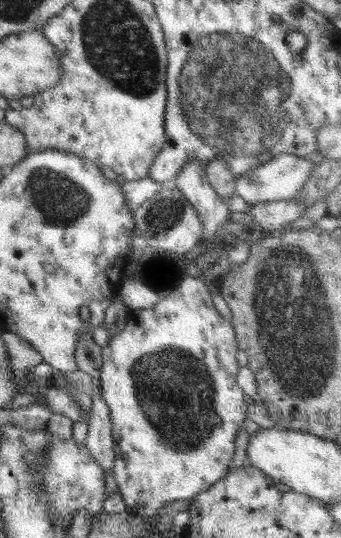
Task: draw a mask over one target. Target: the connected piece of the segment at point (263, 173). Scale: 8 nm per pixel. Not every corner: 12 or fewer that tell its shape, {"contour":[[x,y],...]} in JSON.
{"contour":[[281,154],[236,178],[250,206],[292,200],[315,164]]}

